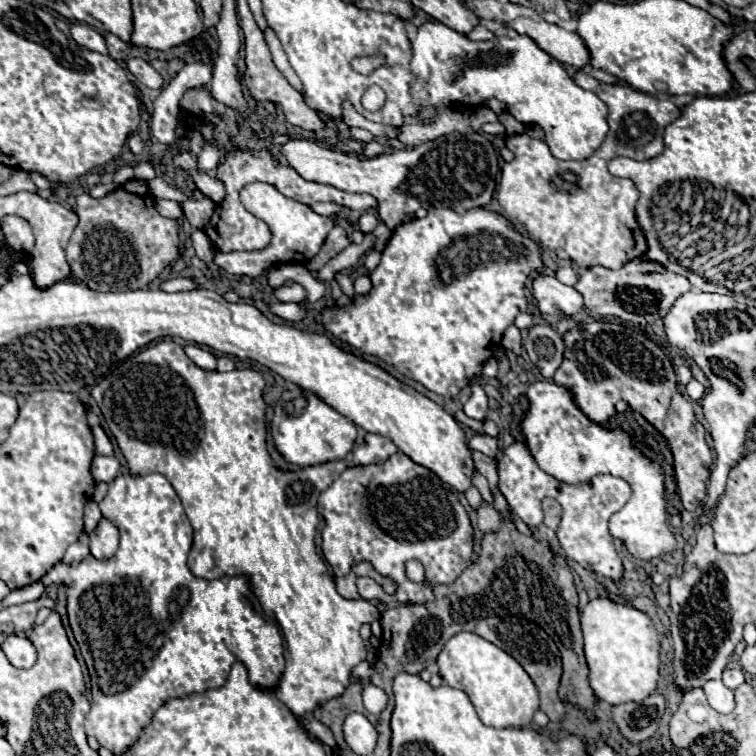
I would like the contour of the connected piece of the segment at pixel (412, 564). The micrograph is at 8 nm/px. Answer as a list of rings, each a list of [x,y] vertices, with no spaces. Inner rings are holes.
[[[410,560],[406,564],[406,576],[412,580],[412,582],[426,582],[426,576],[424,576],[424,568],[418,560]]]

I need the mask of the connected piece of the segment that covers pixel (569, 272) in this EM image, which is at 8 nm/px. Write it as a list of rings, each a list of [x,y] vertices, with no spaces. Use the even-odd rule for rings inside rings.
[[[562,266],[562,268],[558,268],[558,270],[556,270],[556,278],[558,278],[562,284],[568,284],[568,286],[574,286],[576,280],[578,280],[578,276],[576,276],[576,272],[574,272],[572,266]]]

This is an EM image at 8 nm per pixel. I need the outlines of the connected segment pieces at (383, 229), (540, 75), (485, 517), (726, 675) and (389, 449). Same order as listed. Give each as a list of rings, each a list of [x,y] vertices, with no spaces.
[[[380,222],[380,224],[378,224],[370,234],[376,238],[376,242],[374,242],[374,250],[380,252],[380,250],[384,248],[384,244],[388,242],[388,236],[390,236],[392,232],[390,232],[390,228],[388,228],[384,222]]]
[[[428,20],[418,26],[414,38],[410,38],[410,72],[414,80],[410,84],[410,100],[424,108],[424,112],[432,114],[436,120],[436,110],[440,108],[458,108],[458,106],[474,106],[484,104],[490,98],[506,104],[506,110],[524,124],[540,124],[546,132],[546,144],[550,152],[560,160],[584,160],[596,152],[608,132],[608,108],[606,104],[592,92],[582,90],[574,84],[574,80],[566,74],[566,70],[558,64],[556,58],[538,48],[538,44],[528,36],[496,36],[488,42],[474,42],[464,34],[454,32],[446,24],[438,20]]]
[[[482,500],[482,506],[476,512],[478,512],[478,528],[482,530],[482,534],[492,532],[500,526],[500,512],[494,506],[490,506],[488,502]]]
[[[726,668],[726,670],[722,672],[722,682],[724,682],[728,688],[736,690],[740,684],[744,684],[744,672],[738,670],[738,668]]]
[[[366,434],[364,444],[354,450],[354,464],[380,464],[386,462],[398,448],[394,442],[380,434]]]

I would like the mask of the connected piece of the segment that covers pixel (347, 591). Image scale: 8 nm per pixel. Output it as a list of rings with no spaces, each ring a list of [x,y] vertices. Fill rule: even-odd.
[[[348,574],[348,576],[342,576],[342,578],[334,578],[334,584],[336,584],[336,590],[340,596],[344,598],[350,598],[350,600],[356,600],[356,590],[354,590],[354,574]]]

